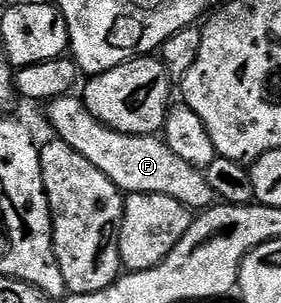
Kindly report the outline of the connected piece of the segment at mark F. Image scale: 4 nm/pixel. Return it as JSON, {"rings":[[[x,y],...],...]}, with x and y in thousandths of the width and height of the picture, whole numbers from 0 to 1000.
{"rings":[[[260,320],[192,323],[171,340],[174,403],[203,439],[192,446],[253,488],[267,488],[267,502],[281,502],[295,528],[324,528],[324,541],[338,541],[338,554],[352,554],[352,568],[367,568],[367,581],[381,581],[381,594],[395,594],[395,607],[409,607],[420,627],[445,640],[609,647],[609,660],[637,660],[637,673],[651,673],[676,700],[740,693],[762,677],[765,644],[751,607],[740,604],[733,564],[719,551],[665,541],[665,528],[637,528],[637,515],[623,515],[623,502],[609,502],[601,479],[569,452],[541,442],[441,442],[420,429],[399,429],[381,409],[324,383],[324,370],[285,320]]]}

